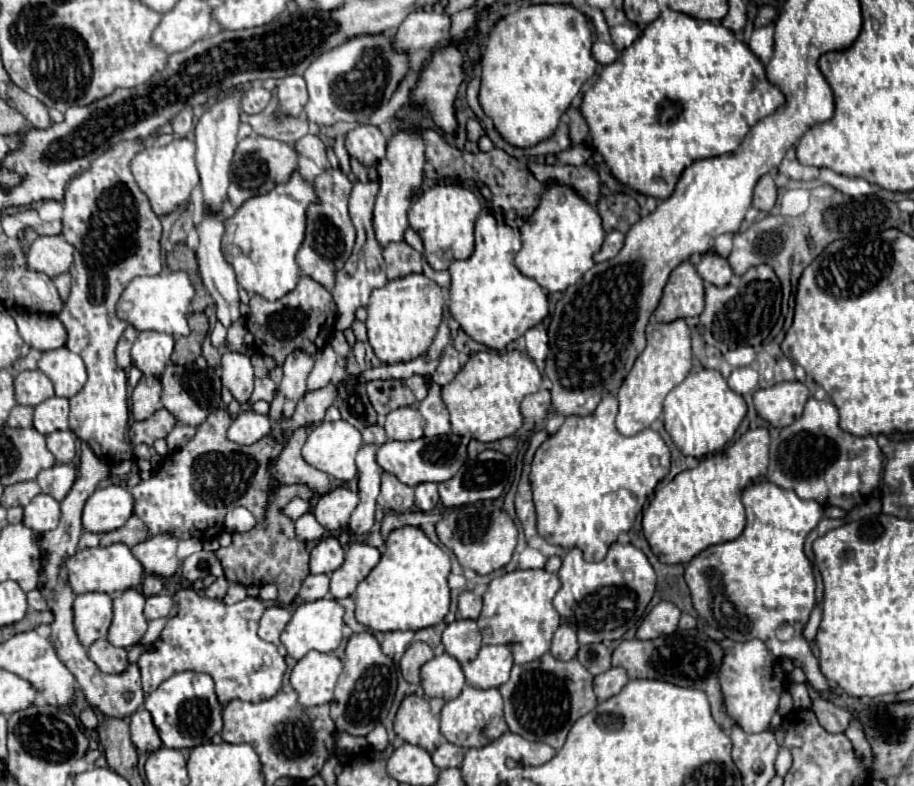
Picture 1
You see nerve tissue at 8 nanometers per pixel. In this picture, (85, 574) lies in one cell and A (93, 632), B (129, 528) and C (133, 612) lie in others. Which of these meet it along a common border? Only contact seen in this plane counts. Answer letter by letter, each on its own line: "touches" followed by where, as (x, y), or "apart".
A: touches (95, 591)
B: touches (116, 543)
C: touches (125, 590)

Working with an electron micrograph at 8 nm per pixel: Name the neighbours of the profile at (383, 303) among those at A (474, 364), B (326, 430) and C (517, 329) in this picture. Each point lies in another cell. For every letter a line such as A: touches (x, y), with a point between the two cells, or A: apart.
A: apart
B: apart
C: touches (446, 300)

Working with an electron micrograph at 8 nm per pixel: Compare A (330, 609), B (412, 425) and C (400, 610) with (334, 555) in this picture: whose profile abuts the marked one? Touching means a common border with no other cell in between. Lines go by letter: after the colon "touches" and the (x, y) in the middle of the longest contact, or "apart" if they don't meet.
A: apart
B: apart
C: apart

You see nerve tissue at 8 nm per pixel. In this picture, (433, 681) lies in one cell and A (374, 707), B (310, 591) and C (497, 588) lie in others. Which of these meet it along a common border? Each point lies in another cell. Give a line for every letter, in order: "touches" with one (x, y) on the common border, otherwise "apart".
A: apart
B: apart
C: apart

